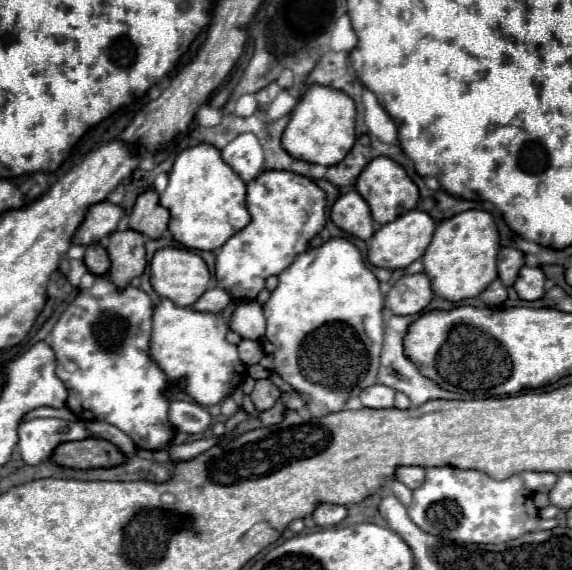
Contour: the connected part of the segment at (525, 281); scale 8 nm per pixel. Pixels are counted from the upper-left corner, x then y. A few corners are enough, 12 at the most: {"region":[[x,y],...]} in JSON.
{"region":[[523,266],[513,288],[523,300],[545,294],[545,274]]}

